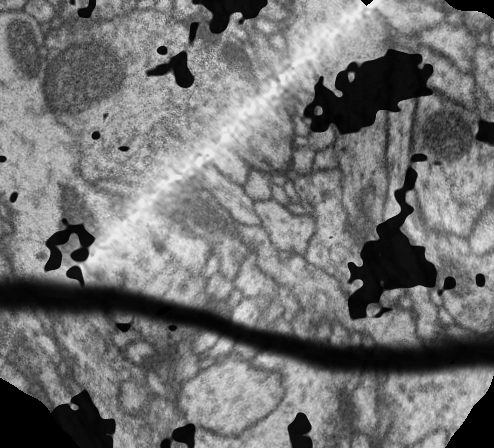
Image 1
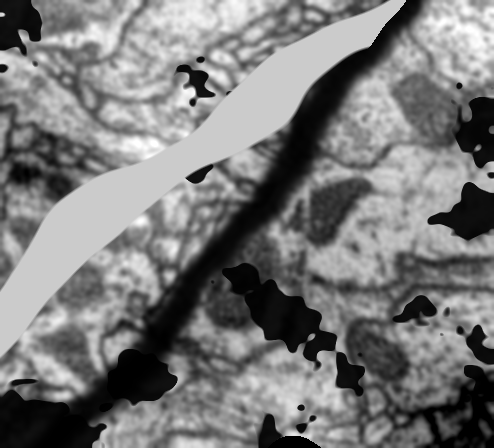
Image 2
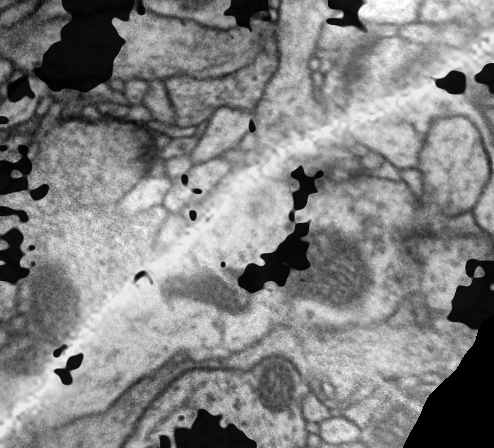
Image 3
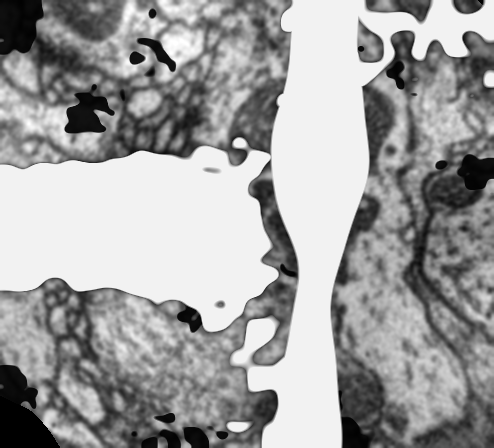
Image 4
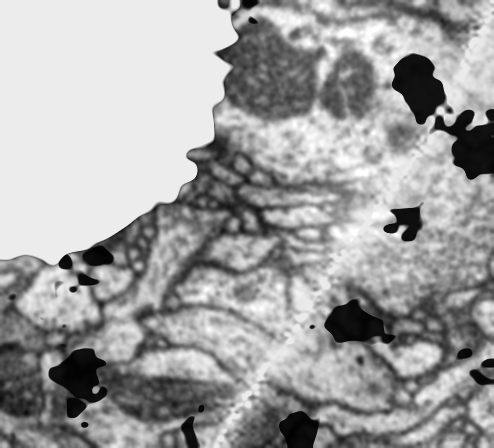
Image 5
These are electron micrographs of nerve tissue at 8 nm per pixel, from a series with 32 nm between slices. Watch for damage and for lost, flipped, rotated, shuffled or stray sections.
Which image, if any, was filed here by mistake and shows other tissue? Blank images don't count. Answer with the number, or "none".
none

